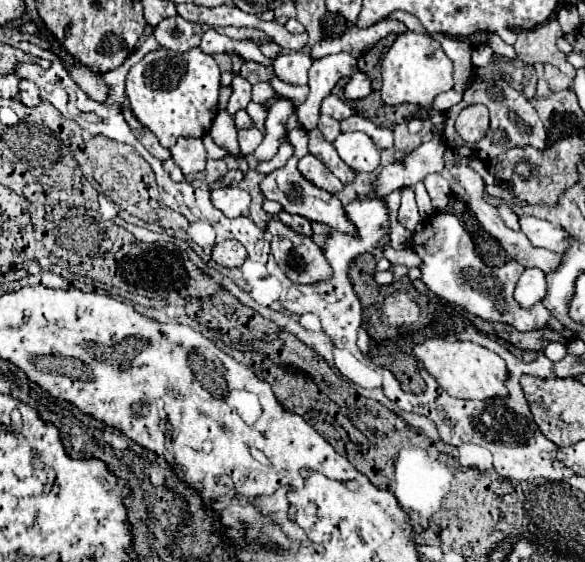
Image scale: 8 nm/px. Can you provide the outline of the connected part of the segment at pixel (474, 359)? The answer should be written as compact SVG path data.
M428 338L422 344L412 348L412 356L424 364L424 368L436 378L436 382L454 398L472 398L484 400L494 396L506 396L508 390L504 386L506 380L506 364L504 360L474 342L448 340L448 338Z

